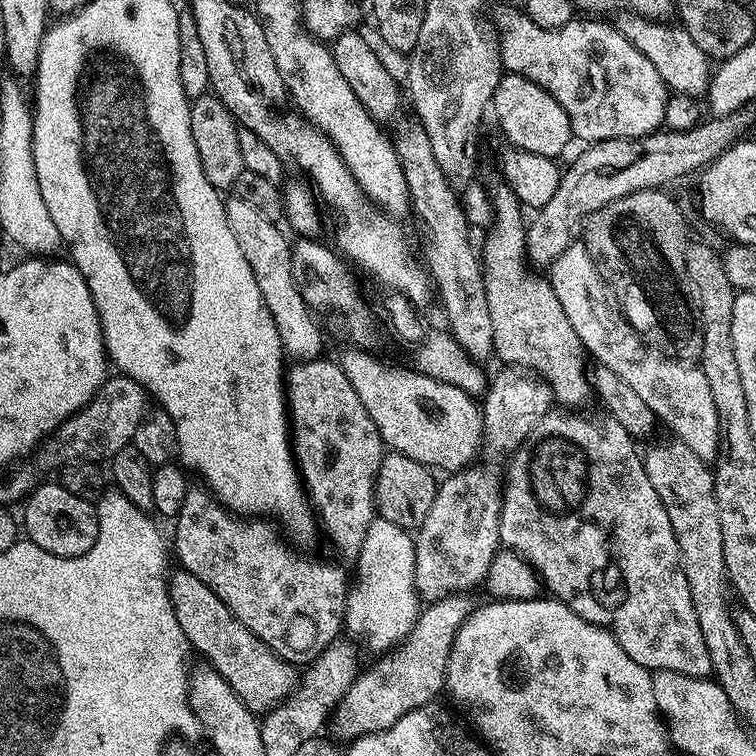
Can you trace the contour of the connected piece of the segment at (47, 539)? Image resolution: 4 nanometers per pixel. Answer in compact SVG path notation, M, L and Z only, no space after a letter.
M41 482L28 493L23 501L24 520L22 516L22 528L26 531L27 539L32 543L42 546L50 554L58 554L66 558L74 558L86 554L90 546L98 538L98 518L96 517L96 505L91 500L78 498L78 494L70 494L58 482Z

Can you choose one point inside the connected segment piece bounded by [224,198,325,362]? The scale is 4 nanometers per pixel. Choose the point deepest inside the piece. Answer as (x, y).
(270, 253)

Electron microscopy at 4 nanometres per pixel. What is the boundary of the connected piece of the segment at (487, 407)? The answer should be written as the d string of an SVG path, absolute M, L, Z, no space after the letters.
M504 366L499 370L501 372L493 380L491 377L482 397L482 411L484 414L482 444L487 451L489 448L492 452L512 454L525 443L523 440L531 434L532 427L551 408L554 408L554 397L550 385L527 370L521 370L515 366Z

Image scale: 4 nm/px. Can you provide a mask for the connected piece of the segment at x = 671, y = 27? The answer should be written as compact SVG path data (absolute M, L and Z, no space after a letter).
M621 12L614 20L616 29L624 35L646 58L658 74L662 74L664 83L673 93L681 92L687 96L703 97L708 91L708 86L713 76L713 65L710 57L704 53L702 46L690 38L686 29L681 28L679 23L665 22L662 20L647 20L644 16L636 16L632 12Z

